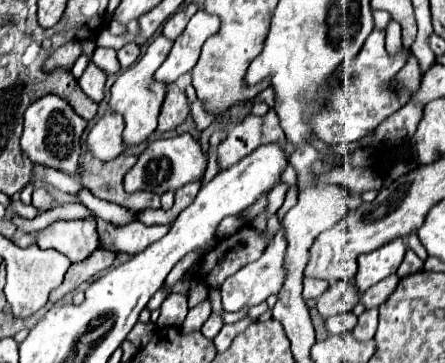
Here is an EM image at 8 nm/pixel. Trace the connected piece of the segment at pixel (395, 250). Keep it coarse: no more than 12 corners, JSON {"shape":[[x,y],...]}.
{"shape":[[404,240],[360,256],[358,292],[396,274],[404,260]]}

